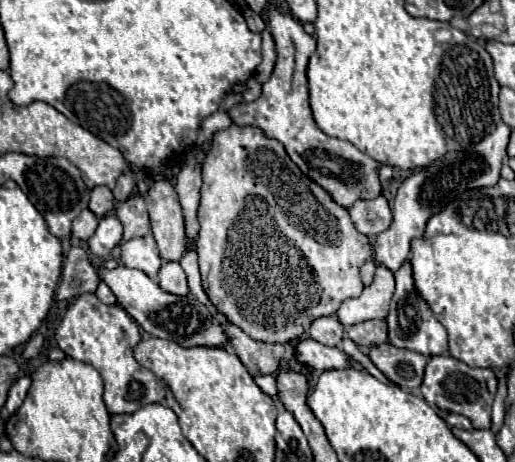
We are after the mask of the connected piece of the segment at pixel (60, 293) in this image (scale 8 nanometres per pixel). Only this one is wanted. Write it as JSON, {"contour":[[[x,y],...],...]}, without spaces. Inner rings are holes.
{"contour":[[[73,244],[65,262],[63,262],[63,274],[61,274],[61,284],[57,288],[57,302],[67,302],[79,294],[85,292],[95,292],[99,284],[99,274],[95,266],[89,260],[89,254]]]}

